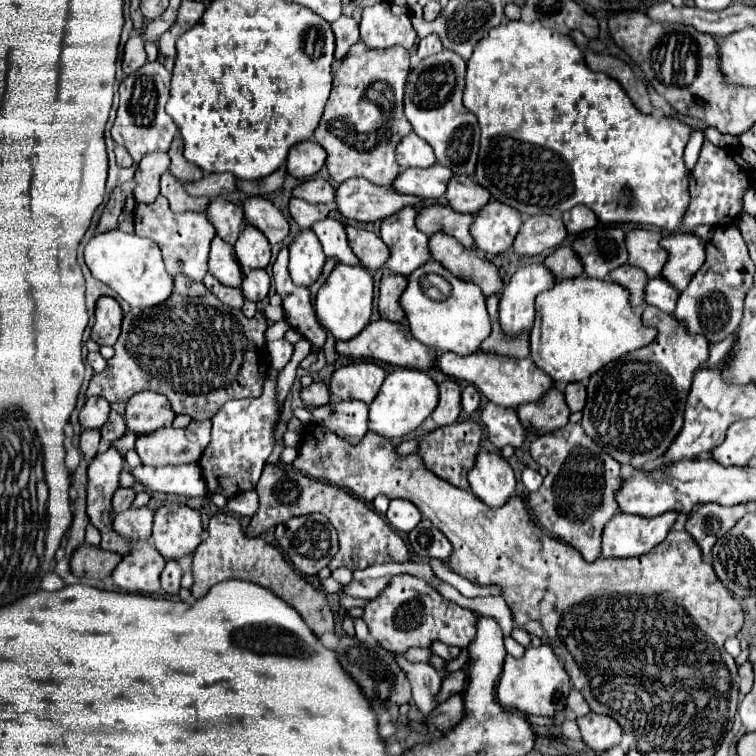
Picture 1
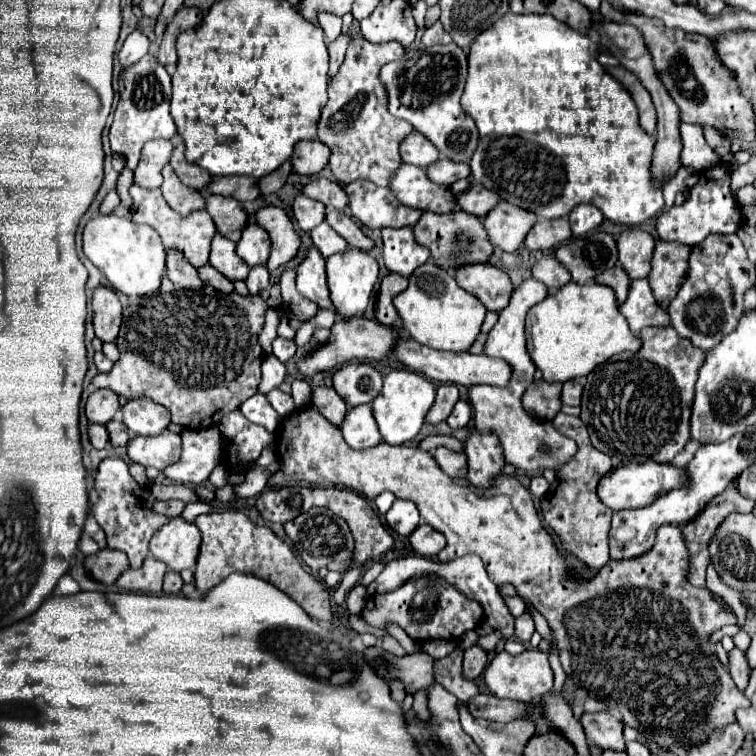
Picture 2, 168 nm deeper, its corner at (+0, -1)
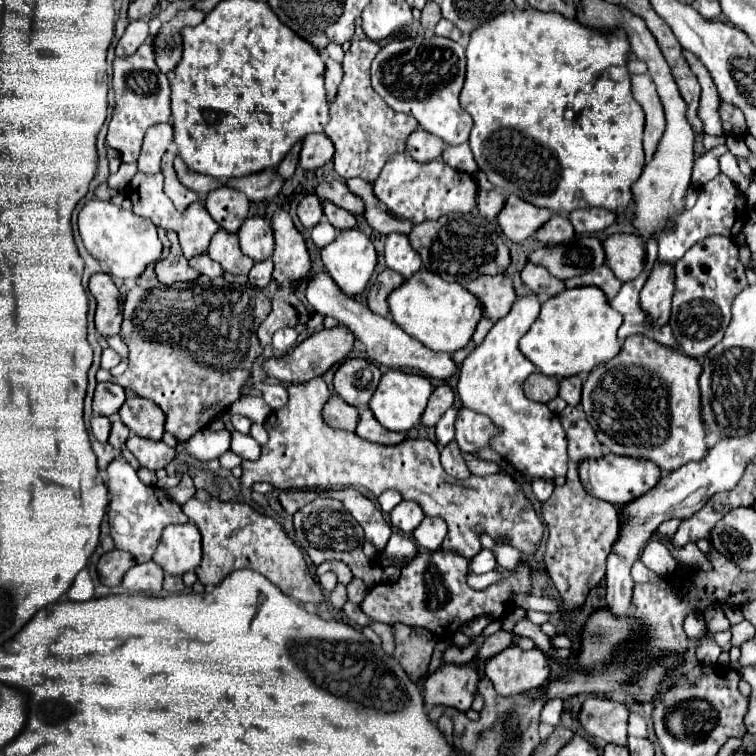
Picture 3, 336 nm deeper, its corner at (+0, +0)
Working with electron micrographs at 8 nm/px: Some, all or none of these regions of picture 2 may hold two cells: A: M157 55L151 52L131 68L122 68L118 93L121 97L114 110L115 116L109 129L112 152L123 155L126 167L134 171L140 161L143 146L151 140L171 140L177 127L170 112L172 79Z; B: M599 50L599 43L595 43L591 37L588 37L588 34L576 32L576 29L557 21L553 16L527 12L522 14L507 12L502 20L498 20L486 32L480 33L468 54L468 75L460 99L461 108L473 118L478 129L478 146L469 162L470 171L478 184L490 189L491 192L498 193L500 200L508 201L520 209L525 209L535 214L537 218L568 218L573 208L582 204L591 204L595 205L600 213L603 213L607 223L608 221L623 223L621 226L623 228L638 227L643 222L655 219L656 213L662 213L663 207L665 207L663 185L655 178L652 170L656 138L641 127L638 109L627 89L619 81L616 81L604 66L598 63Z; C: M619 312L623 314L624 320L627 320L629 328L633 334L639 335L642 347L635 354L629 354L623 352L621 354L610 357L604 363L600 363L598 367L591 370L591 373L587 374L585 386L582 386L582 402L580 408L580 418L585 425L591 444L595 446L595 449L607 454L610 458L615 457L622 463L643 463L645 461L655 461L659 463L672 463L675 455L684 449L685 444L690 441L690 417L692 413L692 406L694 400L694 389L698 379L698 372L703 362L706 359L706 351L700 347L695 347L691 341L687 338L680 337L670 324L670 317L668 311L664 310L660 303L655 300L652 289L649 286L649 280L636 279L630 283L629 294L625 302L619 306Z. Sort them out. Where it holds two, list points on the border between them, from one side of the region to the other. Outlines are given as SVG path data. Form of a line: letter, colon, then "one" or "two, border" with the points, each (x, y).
A: one
B: one
C: two, border (670, 324), (667, 326), (647, 325), (639, 334)

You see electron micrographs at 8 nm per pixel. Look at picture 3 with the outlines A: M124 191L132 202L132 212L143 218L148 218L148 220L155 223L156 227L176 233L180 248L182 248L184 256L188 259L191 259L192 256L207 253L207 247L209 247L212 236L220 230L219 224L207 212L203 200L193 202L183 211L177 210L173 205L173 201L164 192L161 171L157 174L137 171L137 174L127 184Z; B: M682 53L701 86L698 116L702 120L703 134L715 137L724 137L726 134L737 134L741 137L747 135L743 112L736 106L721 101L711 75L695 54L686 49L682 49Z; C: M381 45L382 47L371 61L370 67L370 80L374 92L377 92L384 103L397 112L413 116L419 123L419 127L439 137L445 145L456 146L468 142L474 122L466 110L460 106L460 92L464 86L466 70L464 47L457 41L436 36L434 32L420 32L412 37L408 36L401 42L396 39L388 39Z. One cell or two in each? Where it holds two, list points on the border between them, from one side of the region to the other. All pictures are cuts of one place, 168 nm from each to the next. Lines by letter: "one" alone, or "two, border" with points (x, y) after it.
A: one
B: two, border (722, 101), (719, 105), (719, 117), (724, 134)
C: one

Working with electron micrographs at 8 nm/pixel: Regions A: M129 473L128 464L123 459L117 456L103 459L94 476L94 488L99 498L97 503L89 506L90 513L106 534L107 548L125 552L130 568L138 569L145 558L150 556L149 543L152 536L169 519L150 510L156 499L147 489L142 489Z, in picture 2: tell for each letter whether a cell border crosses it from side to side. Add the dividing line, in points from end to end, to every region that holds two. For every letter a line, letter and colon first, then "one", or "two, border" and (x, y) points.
A: one

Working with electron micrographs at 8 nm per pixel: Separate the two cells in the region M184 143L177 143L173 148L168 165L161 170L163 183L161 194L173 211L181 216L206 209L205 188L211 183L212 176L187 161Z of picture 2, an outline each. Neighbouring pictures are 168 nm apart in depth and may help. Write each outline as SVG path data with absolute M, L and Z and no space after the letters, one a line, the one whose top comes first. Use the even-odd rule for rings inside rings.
M179 141L173 148L168 164L183 185L205 193L205 188L211 183L212 176L202 167L189 163L187 158L185 158L185 149L184 143Z
M169 164L161 171L164 180L160 187L161 194L173 211L188 216L194 211L206 209L205 193L183 185Z

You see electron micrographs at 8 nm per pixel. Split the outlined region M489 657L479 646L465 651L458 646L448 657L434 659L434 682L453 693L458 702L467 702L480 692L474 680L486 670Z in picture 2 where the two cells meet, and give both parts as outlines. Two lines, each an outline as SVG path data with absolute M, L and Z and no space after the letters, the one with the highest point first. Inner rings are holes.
M457 647L448 657L434 659L434 682L439 683L445 690L453 693L458 702L467 702L471 696L479 694L477 684L474 681L462 677L462 659L464 650Z
M472 646L464 651L462 659L462 677L474 681L486 670L490 654L479 646Z

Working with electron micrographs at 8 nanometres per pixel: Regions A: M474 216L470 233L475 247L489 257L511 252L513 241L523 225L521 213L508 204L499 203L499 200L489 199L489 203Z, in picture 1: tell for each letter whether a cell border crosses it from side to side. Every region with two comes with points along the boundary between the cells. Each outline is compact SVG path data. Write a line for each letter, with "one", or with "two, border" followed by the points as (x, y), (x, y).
A: one

